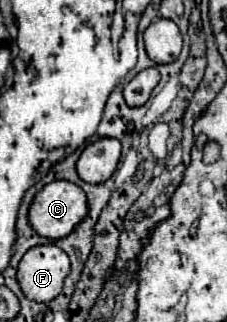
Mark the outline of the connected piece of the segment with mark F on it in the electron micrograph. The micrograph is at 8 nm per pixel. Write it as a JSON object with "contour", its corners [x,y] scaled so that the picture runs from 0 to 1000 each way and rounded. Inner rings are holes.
{"contour":[[[251,761],[128,773],[75,835],[75,873],[119,929],[216,941],[278,904],[278,873],[313,842],[304,798]]]}

